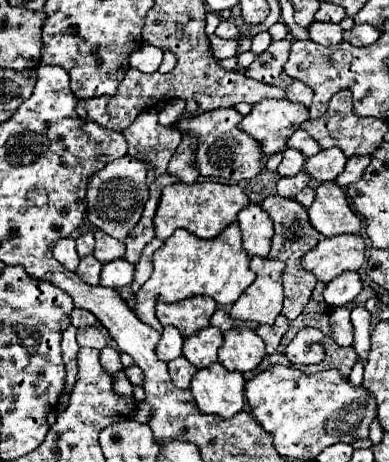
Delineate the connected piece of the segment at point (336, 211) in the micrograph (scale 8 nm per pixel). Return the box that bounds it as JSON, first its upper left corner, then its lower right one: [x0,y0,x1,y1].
[309,181,361,237]

